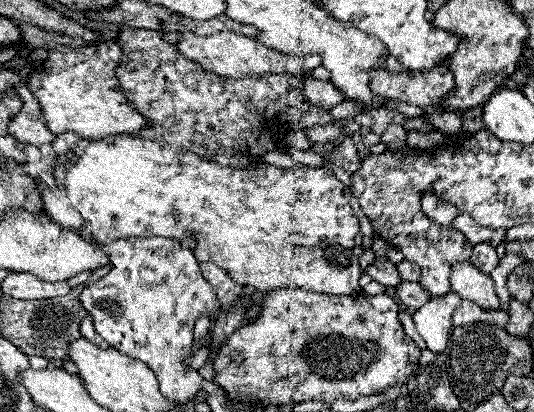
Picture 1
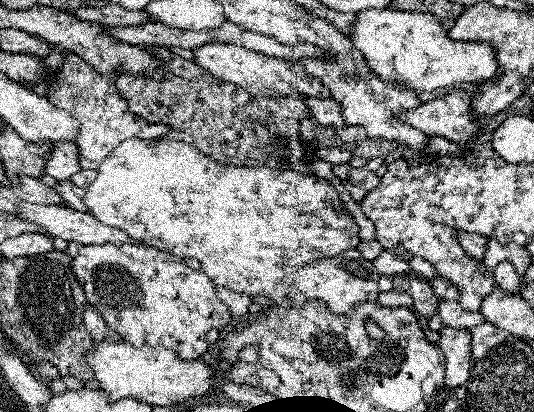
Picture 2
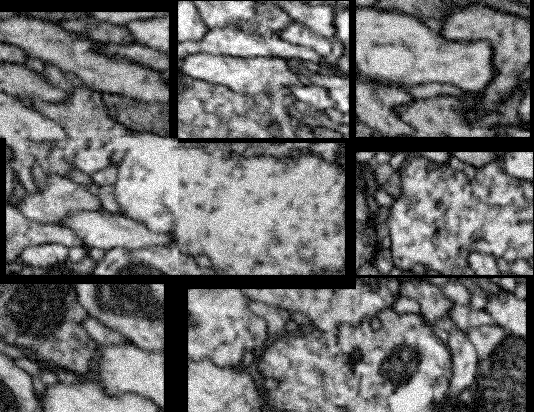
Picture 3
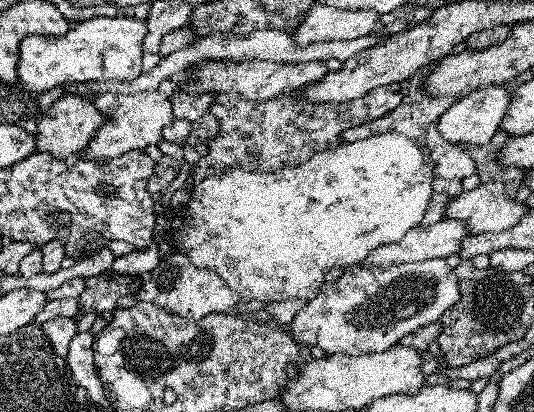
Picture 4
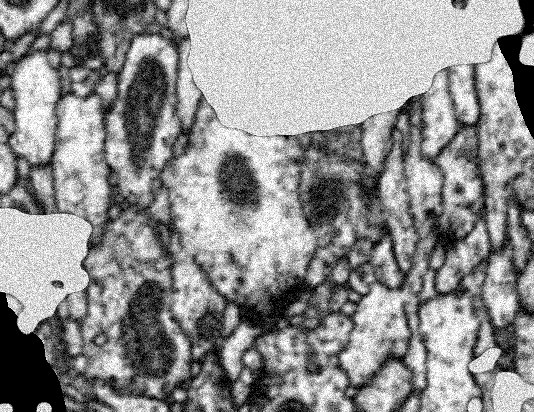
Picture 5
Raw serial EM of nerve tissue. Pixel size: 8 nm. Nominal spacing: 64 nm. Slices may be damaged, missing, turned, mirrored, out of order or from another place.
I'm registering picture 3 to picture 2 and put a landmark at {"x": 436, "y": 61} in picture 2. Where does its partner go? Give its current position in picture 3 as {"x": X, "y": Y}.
{"x": 422, "y": 60}

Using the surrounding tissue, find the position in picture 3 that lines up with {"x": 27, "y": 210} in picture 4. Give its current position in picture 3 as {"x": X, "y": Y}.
{"x": 512, "y": 228}

